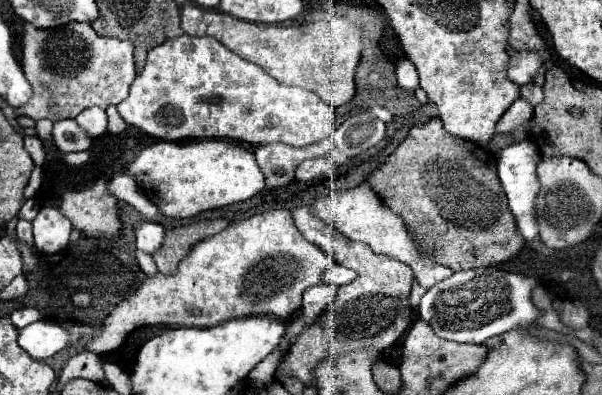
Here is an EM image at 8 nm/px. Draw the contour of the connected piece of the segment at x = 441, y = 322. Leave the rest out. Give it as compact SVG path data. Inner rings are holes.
M500 268L460 270L432 286L432 290L422 296L418 312L420 318L432 326L438 338L484 344L488 338L500 336L514 326L530 326L542 316L542 312L532 304L530 296L536 286L536 278Z

